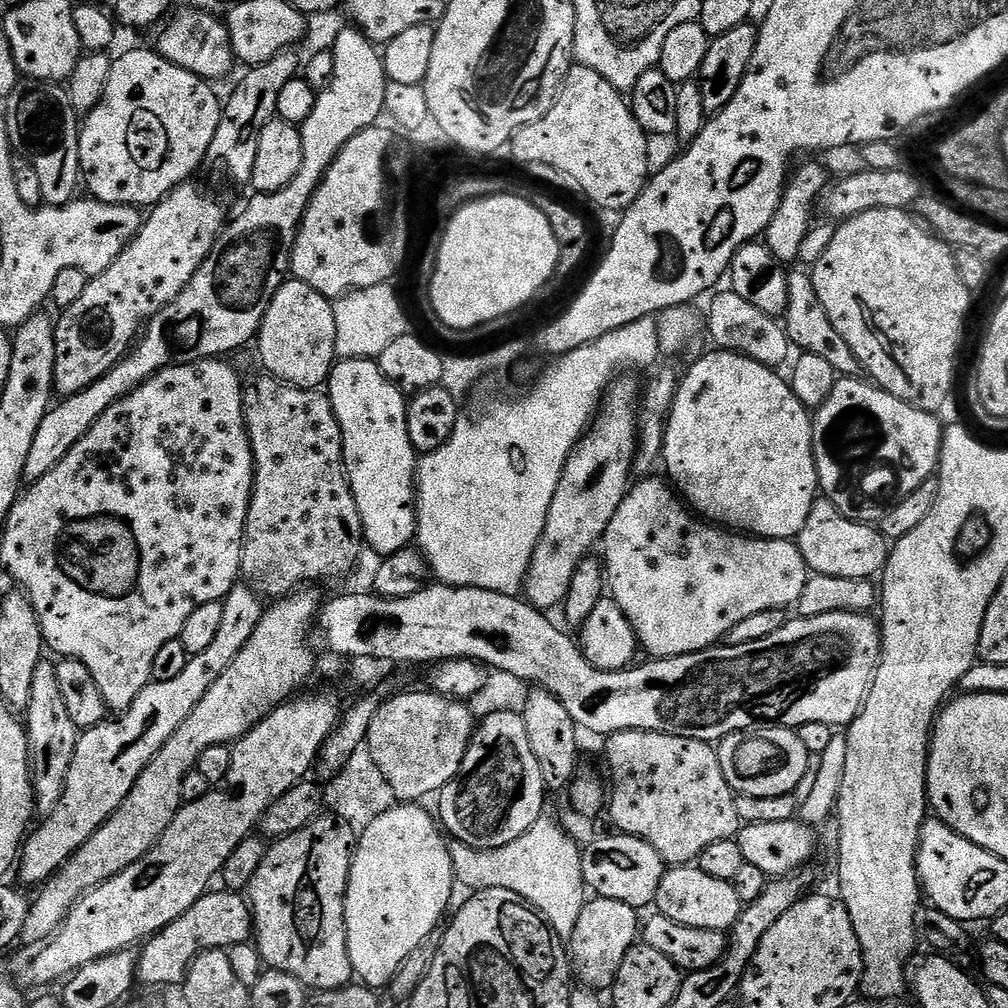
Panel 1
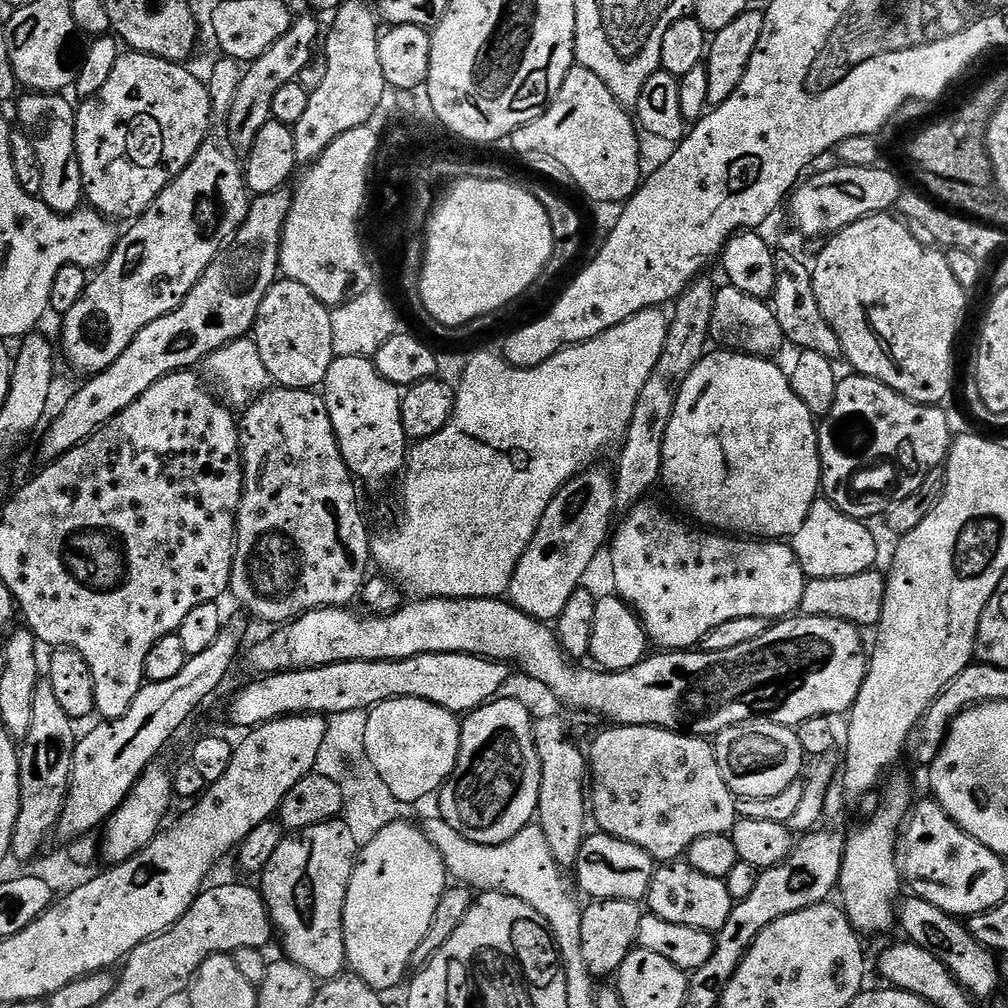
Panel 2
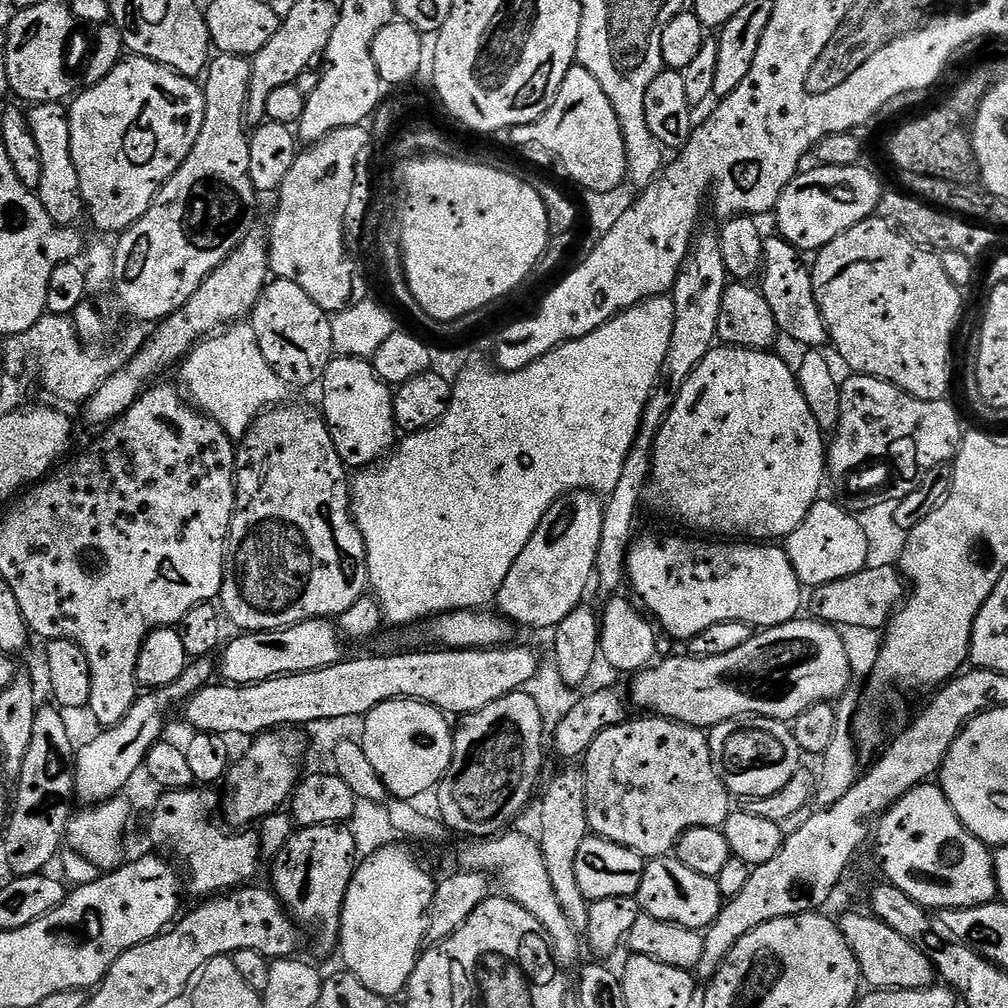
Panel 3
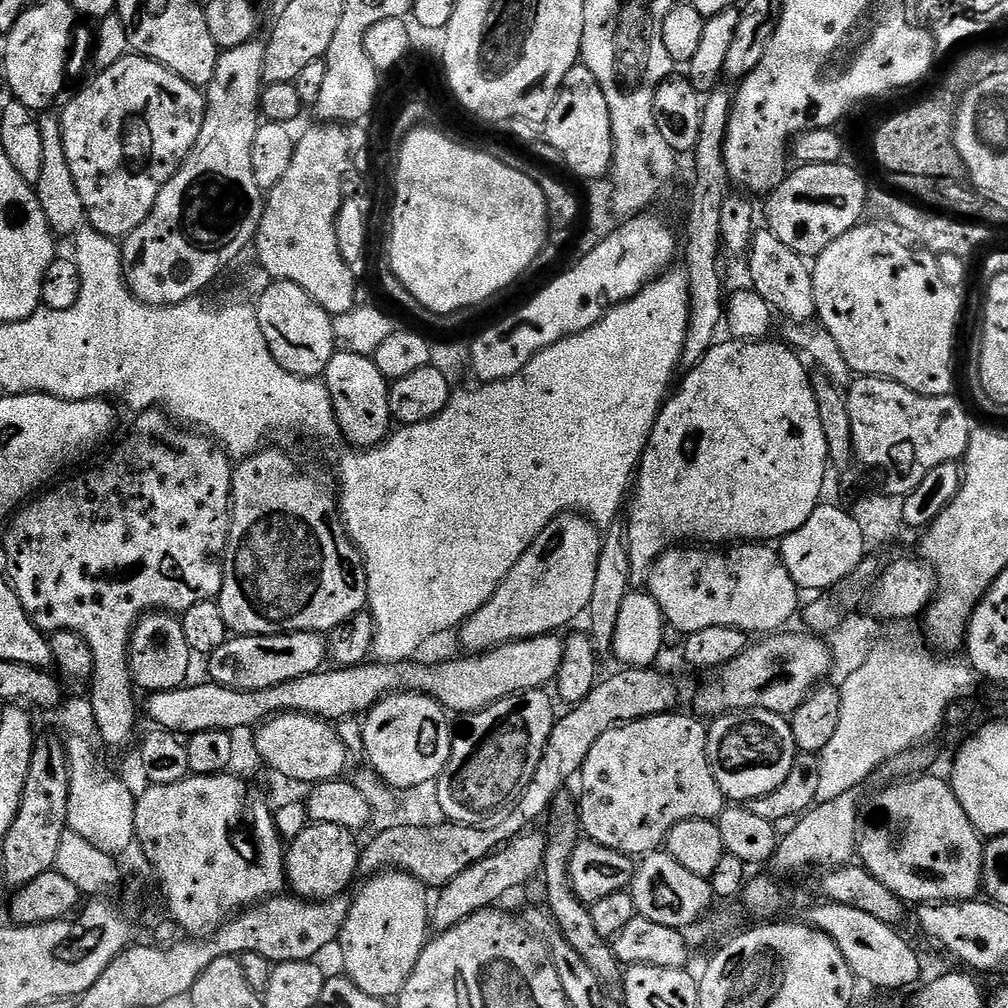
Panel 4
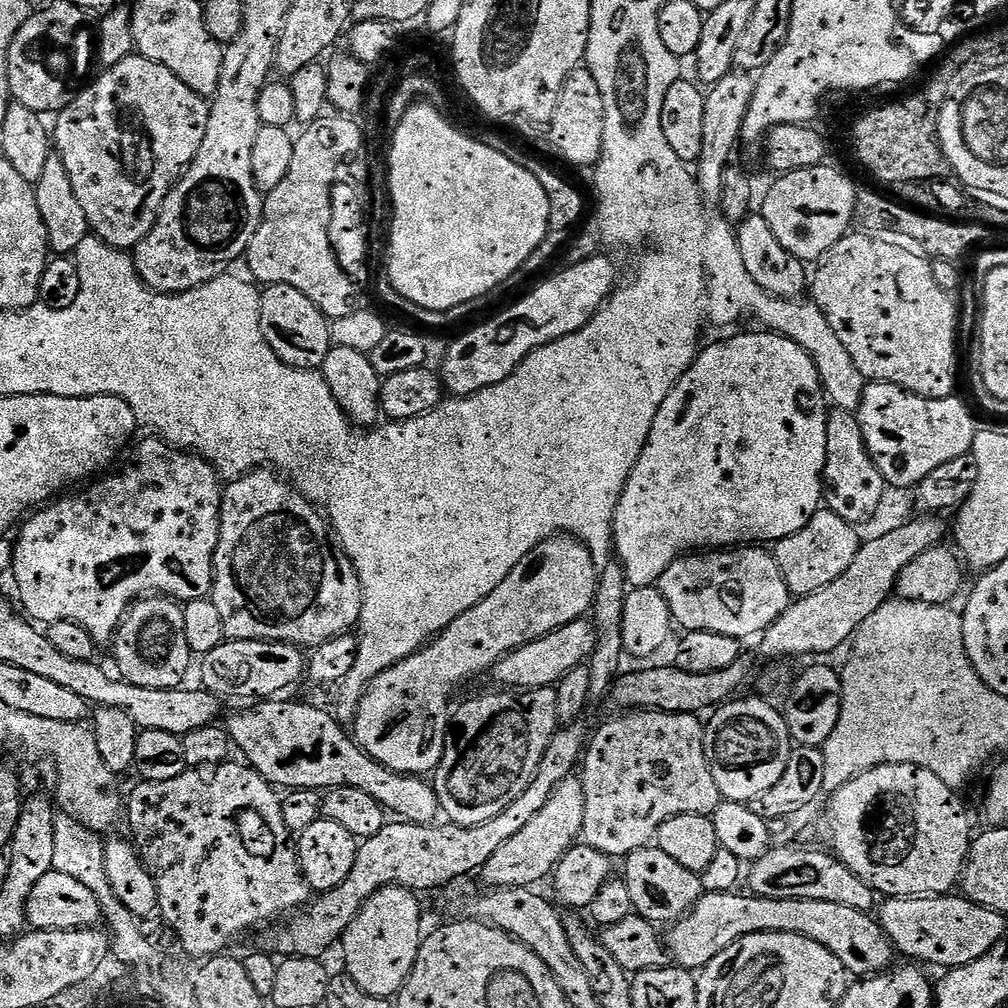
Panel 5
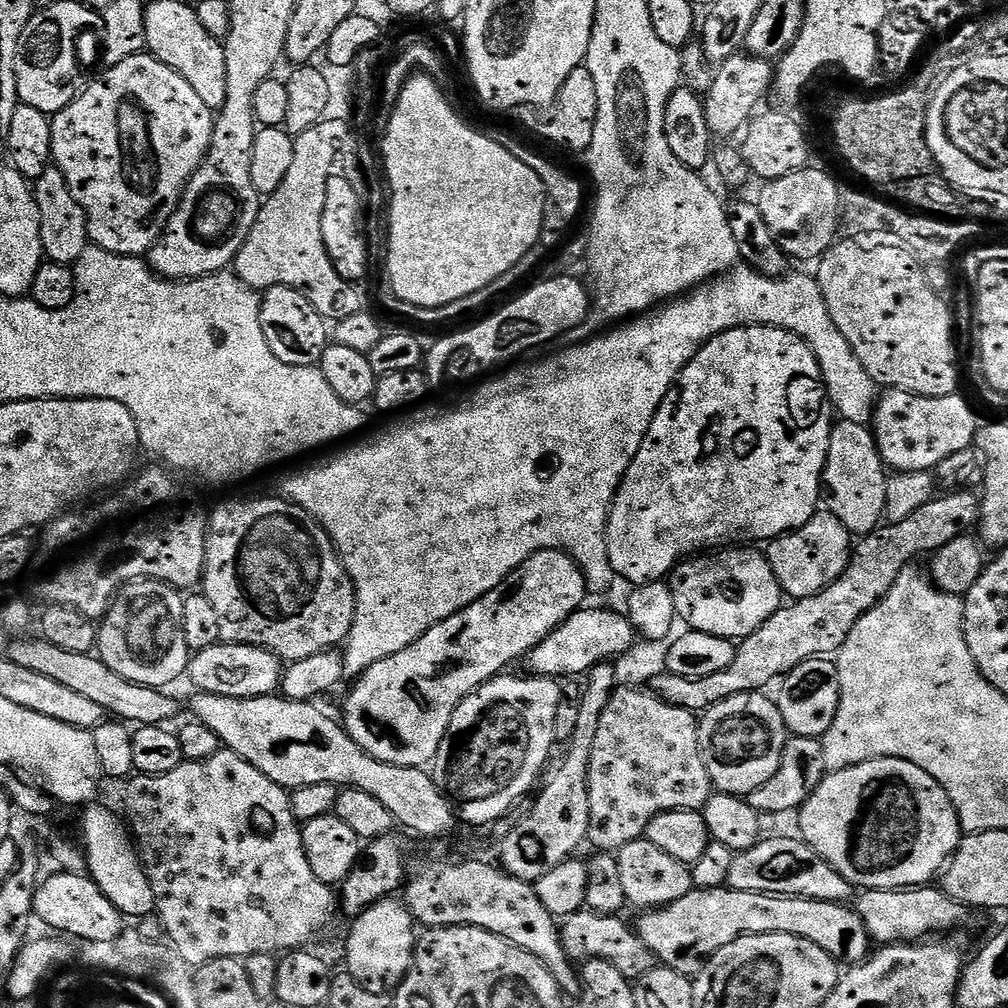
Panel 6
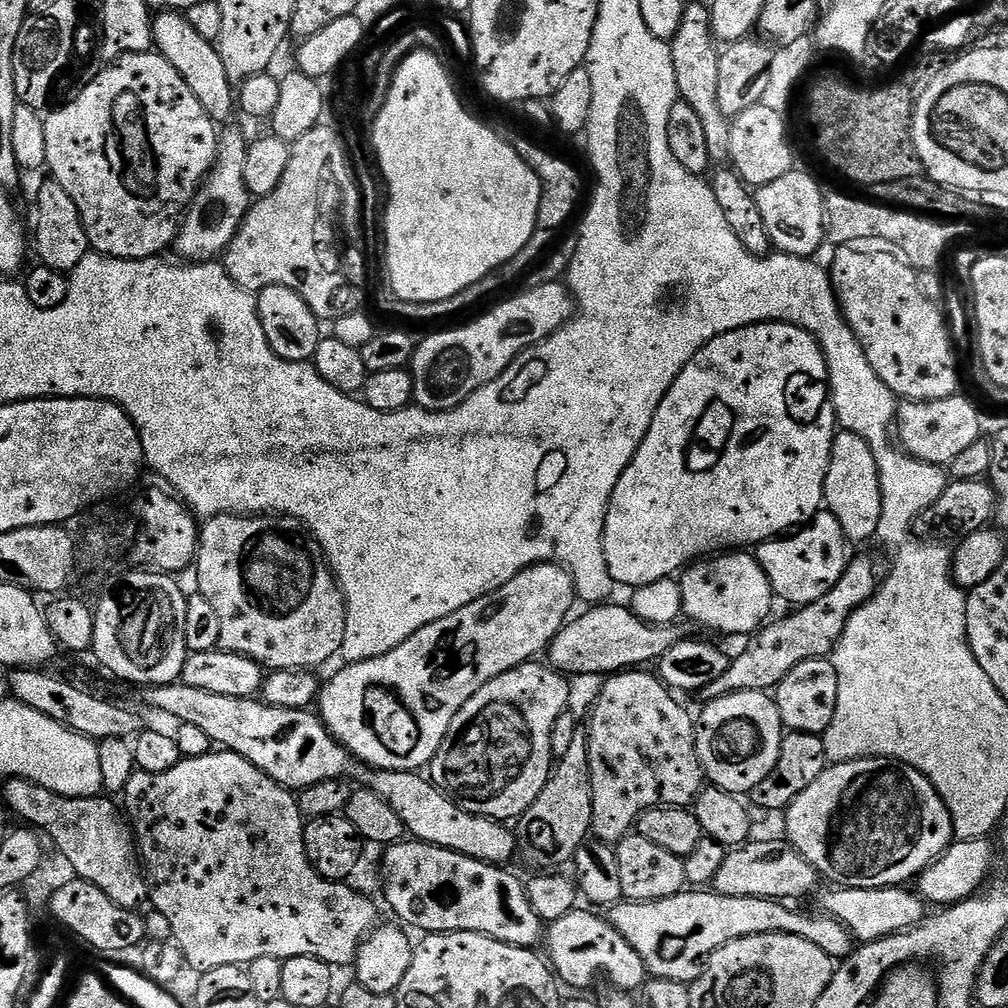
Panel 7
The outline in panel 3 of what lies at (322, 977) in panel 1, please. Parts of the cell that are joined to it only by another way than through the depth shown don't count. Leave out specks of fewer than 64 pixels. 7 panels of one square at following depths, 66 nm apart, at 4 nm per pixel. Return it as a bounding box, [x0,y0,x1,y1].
[272,824,358,945]

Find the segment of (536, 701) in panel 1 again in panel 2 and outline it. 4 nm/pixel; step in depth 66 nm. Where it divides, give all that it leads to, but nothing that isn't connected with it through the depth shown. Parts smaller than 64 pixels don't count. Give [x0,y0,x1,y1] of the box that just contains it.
[534,717,588,868]

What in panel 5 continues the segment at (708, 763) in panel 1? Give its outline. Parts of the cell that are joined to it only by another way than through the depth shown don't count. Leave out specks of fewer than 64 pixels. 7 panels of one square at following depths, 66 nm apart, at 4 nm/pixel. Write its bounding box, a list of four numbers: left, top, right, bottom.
[580,710,722,858]

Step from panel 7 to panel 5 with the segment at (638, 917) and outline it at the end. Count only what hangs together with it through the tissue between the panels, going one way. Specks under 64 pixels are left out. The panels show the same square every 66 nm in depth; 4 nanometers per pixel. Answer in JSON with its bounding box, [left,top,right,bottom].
[670,892,893,978]

